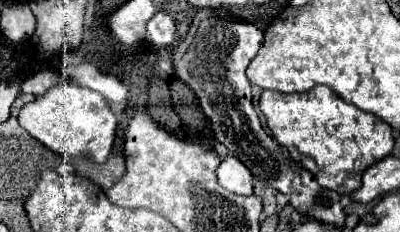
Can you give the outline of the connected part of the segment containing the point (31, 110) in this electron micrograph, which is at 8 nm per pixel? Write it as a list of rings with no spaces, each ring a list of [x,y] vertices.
[[[61,82],[41,98],[27,104],[19,114],[19,124],[49,150],[65,156],[89,156],[93,162],[105,162],[113,148],[117,118],[99,92],[73,82]]]

